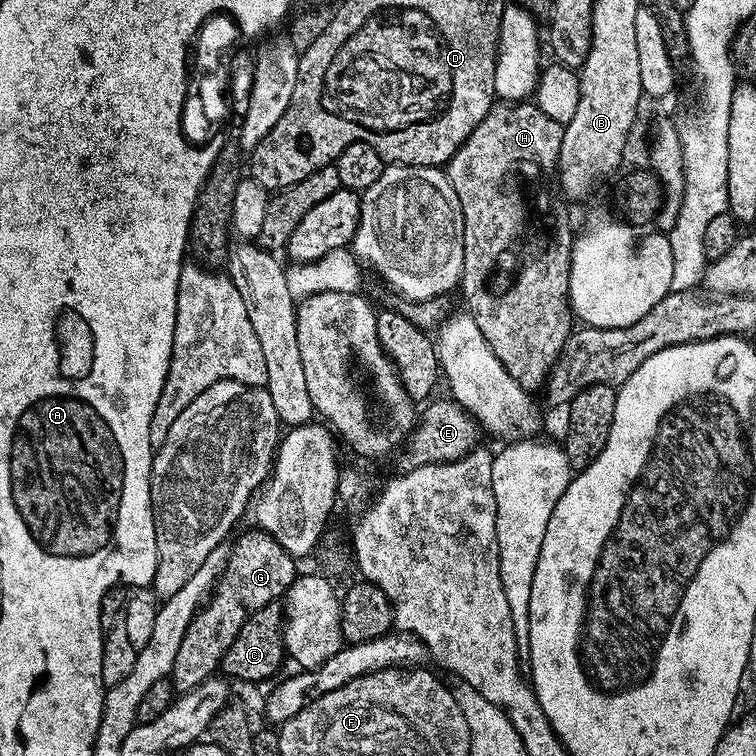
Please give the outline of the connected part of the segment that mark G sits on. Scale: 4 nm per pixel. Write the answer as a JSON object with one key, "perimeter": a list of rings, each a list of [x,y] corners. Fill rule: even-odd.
{"perimeter":[[[259,530],[251,531],[242,533],[240,537],[237,535],[231,541],[228,560],[222,574],[216,579],[212,595],[196,613],[190,626],[186,626],[186,634],[178,646],[170,677],[170,683],[177,693],[189,692],[194,690],[194,686],[213,679],[238,630],[242,630],[244,623],[258,610],[267,604],[277,603],[296,581],[298,569],[294,557],[273,536]]]}

